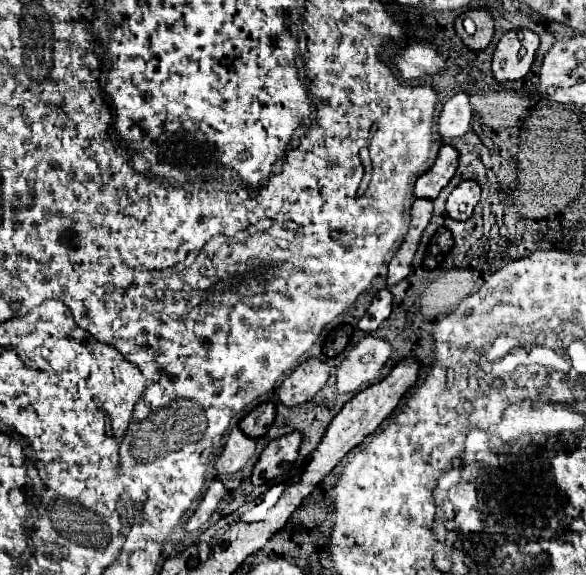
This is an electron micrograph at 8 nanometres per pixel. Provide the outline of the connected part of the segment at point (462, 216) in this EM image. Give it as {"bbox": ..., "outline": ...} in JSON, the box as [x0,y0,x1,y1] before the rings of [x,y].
{"bbox":[446,179,480,221],"outline":[[[466,179],[450,193],[446,201],[446,213],[452,219],[466,221],[474,213],[478,201],[480,201],[480,185],[472,179]]]}

